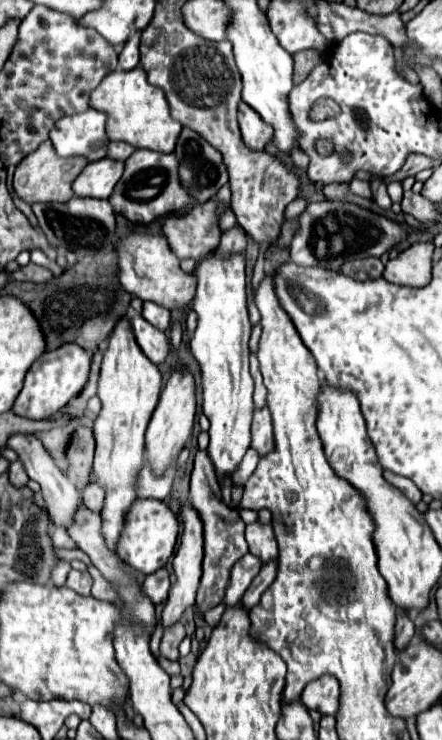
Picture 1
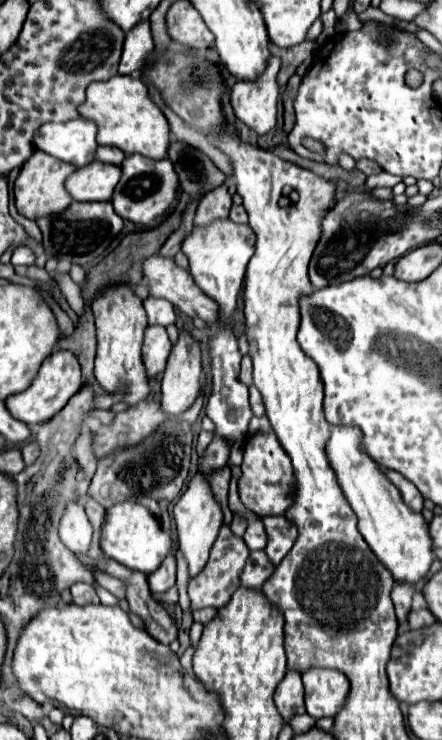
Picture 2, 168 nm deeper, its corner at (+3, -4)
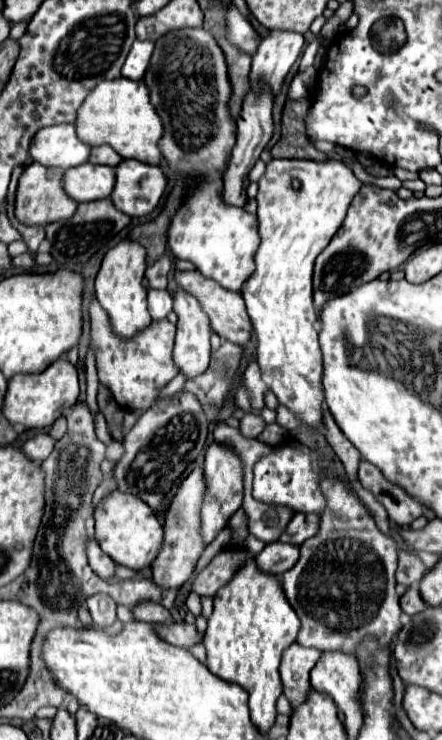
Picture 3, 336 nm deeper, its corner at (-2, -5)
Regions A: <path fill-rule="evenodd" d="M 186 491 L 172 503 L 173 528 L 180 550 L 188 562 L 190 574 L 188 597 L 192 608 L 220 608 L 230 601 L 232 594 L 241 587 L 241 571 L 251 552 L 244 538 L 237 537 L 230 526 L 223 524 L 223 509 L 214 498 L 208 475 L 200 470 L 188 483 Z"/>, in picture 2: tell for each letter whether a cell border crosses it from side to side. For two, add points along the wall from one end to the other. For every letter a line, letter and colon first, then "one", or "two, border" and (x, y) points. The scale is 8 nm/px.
A: two, border (222, 523), (215, 541), (210, 547), (205, 564), (190, 578)

